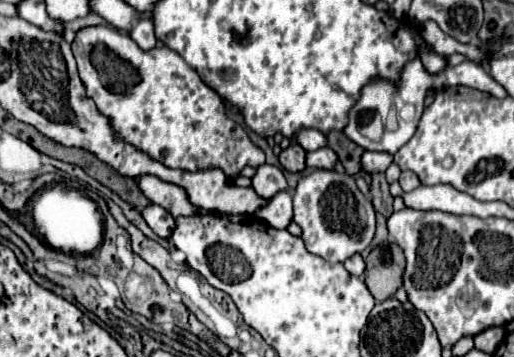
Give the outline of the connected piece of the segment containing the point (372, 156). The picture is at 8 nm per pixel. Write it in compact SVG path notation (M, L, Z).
M365 151L361 155L361 169L369 175L373 173L383 173L393 161L391 153L381 153L381 151Z

